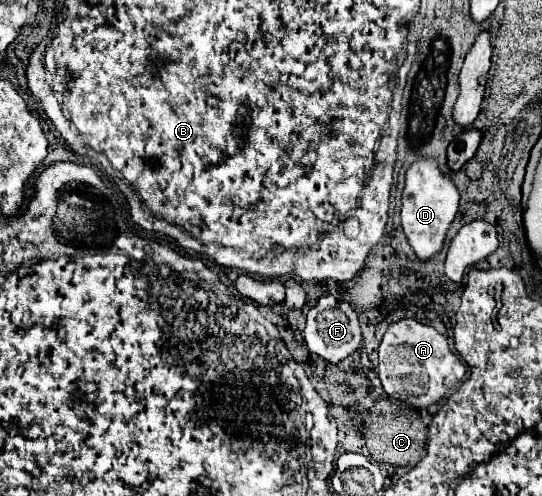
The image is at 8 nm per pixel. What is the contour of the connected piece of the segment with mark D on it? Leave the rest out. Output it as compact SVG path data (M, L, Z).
M418 159L406 171L406 187L402 193L402 227L418 259L434 257L442 245L452 219L458 213L460 193L450 177L446 177L436 159Z

